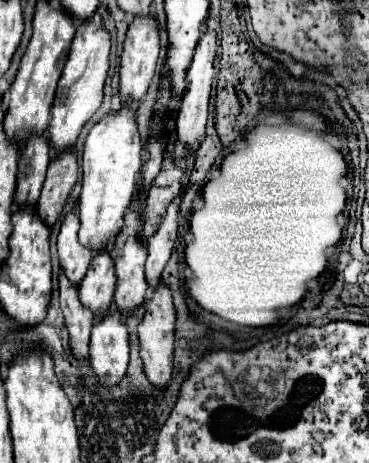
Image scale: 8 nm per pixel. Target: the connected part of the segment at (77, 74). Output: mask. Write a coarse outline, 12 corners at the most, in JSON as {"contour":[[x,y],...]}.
{"contour":[[79,22],[49,122],[71,148],[103,102],[109,30]]}

